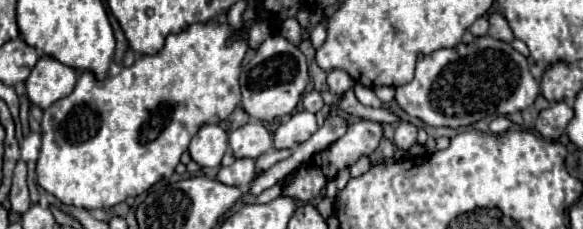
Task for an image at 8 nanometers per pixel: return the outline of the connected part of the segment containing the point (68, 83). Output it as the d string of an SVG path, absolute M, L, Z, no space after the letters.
M41 56L29 74L25 88L31 104L39 108L49 108L53 102L69 96L75 88L77 72L51 56Z

